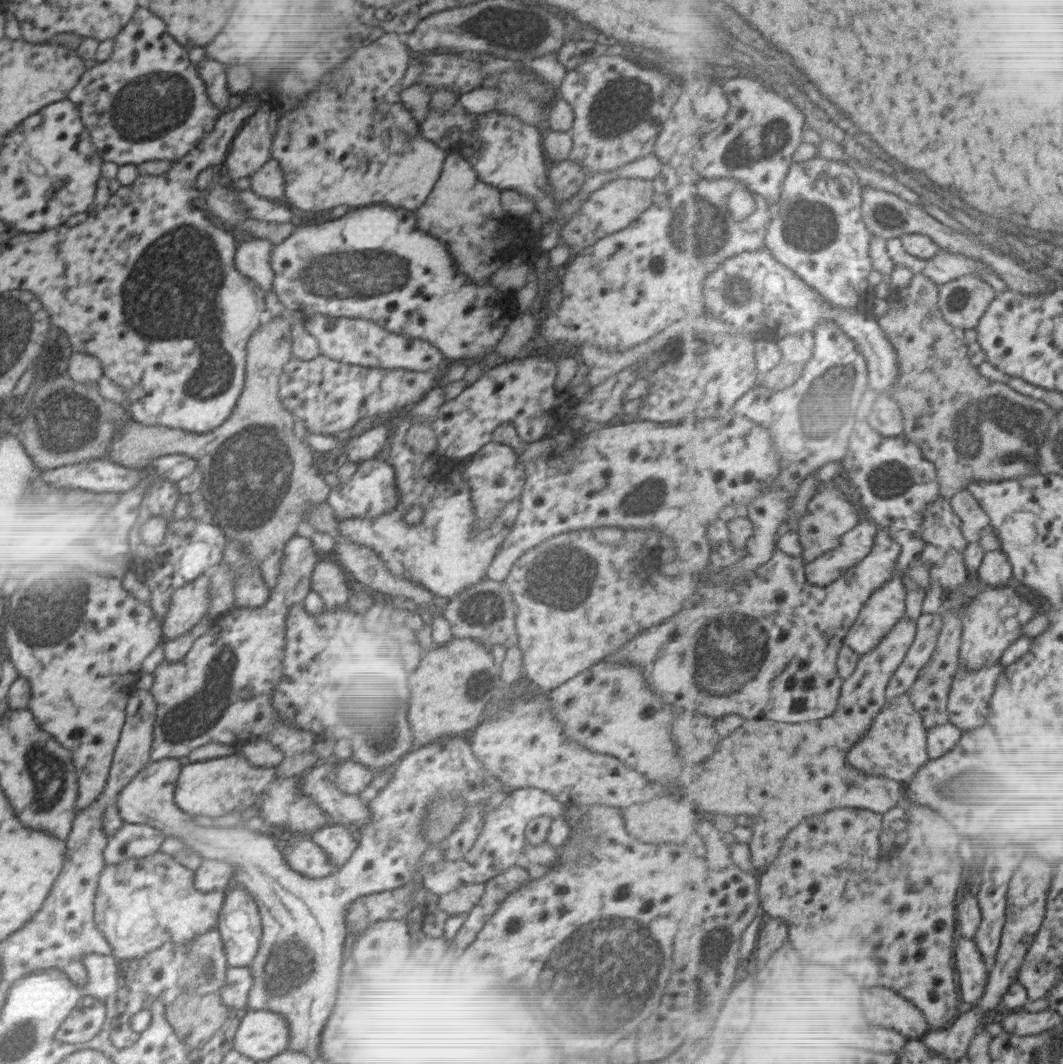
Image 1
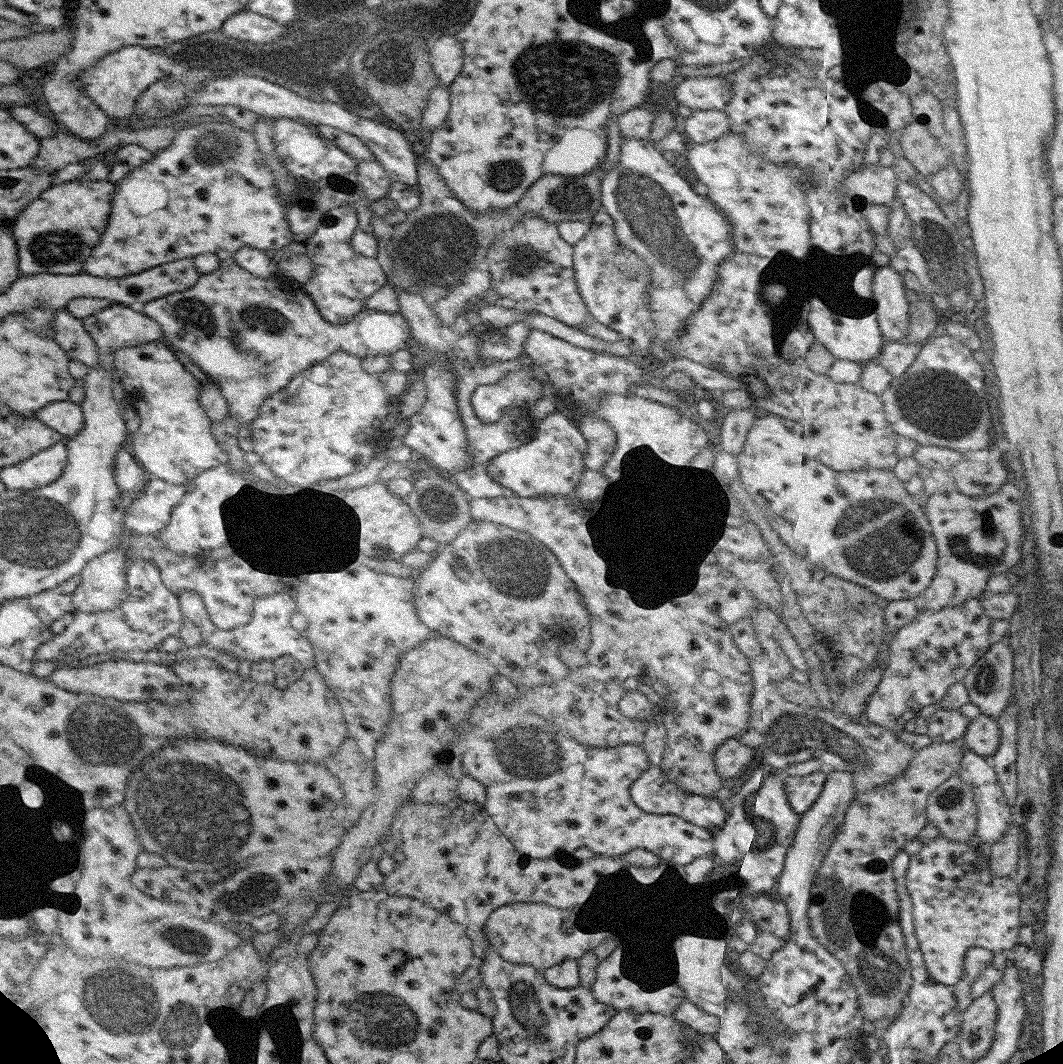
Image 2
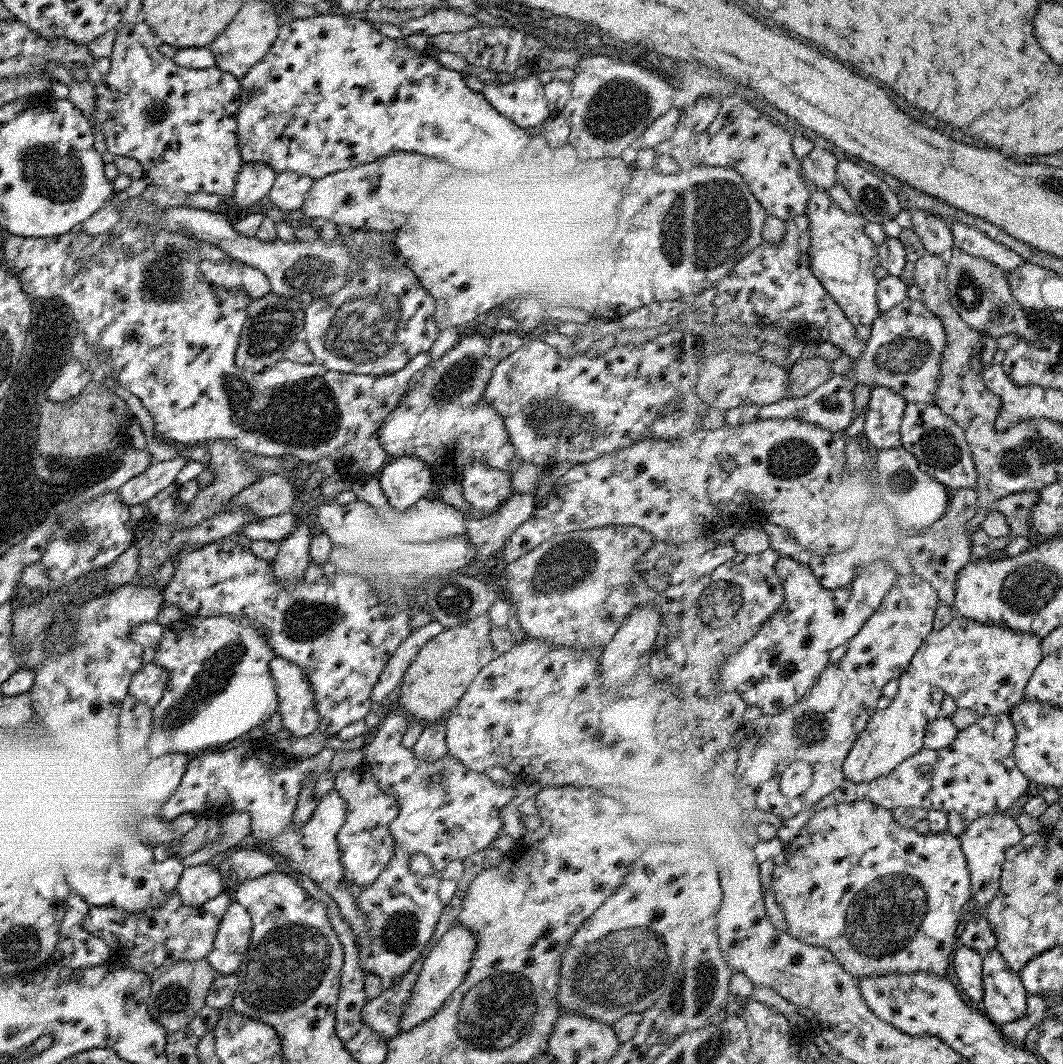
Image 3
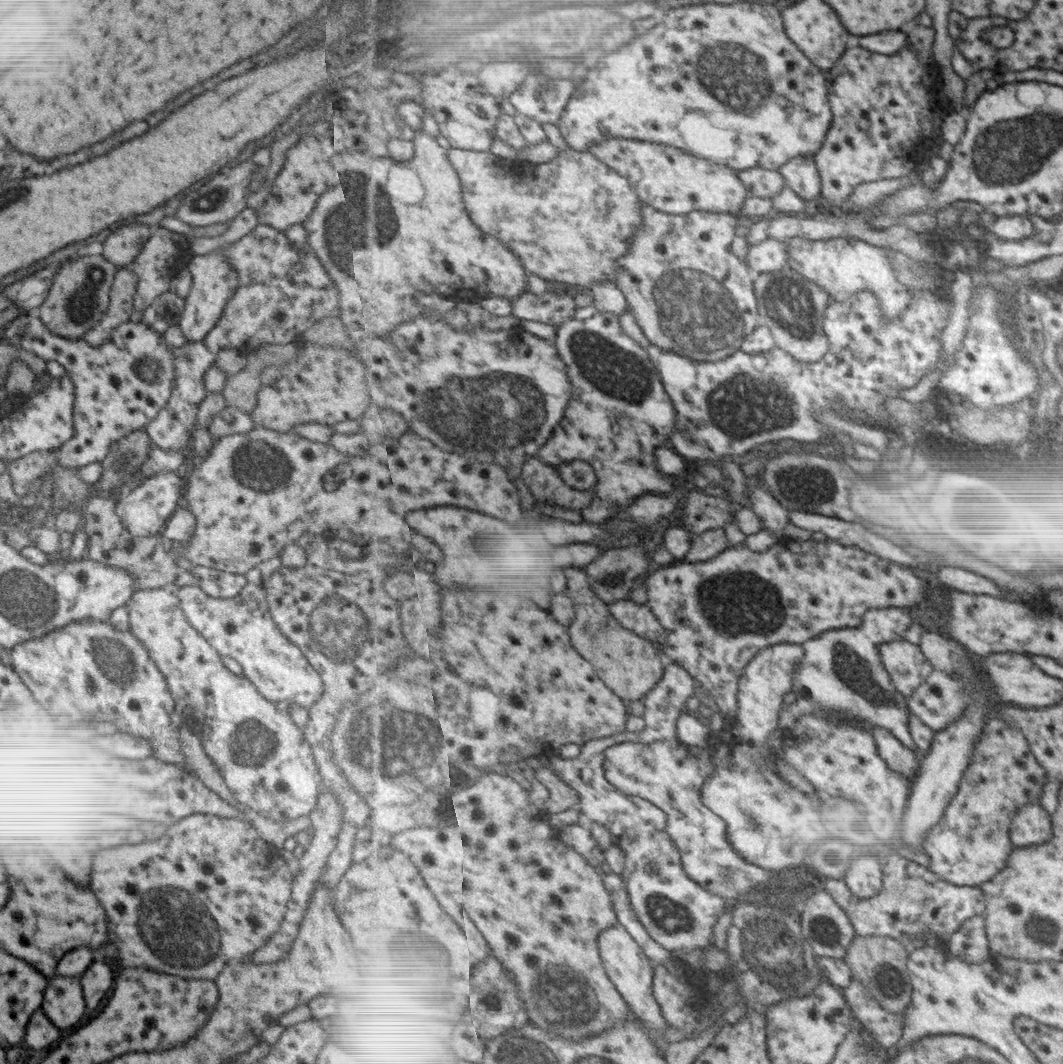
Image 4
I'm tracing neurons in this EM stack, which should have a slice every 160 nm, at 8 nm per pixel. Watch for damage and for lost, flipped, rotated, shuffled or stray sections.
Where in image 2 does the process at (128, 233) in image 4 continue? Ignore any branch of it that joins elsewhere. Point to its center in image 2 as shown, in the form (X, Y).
(982, 736)

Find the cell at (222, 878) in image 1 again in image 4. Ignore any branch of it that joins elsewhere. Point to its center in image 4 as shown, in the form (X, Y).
(866, 878)

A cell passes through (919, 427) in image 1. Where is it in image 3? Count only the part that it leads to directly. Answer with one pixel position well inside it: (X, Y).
(1026, 457)

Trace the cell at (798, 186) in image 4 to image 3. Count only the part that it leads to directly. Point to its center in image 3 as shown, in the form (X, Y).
(253, 180)

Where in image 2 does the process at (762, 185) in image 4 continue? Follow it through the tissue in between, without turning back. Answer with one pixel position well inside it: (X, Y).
(703, 125)

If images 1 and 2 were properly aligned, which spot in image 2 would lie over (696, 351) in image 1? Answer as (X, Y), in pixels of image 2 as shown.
(772, 570)

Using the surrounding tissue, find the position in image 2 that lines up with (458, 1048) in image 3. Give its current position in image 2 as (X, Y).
(51, 720)

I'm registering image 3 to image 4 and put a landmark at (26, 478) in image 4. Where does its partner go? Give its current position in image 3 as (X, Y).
(1038, 463)

